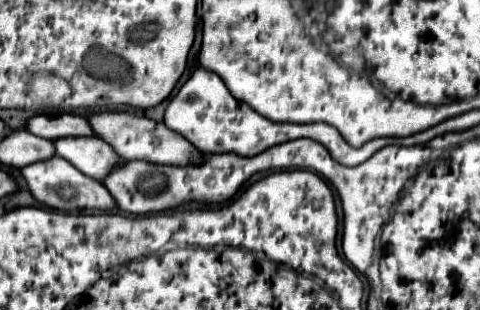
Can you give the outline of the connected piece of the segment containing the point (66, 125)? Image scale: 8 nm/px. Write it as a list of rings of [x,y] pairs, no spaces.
[[[59,113],[59,115],[35,115],[27,119],[25,129],[43,139],[59,139],[59,137],[79,137],[79,135],[93,135],[91,127],[87,125],[85,117],[73,113]]]

